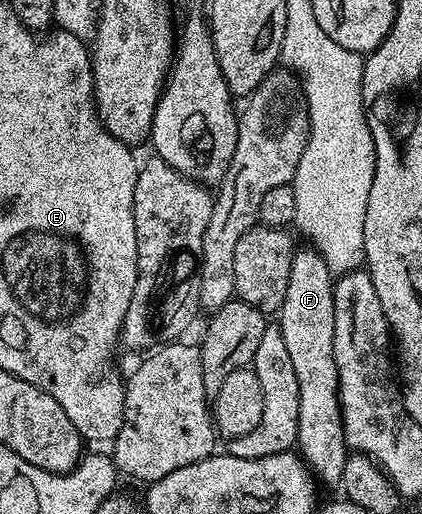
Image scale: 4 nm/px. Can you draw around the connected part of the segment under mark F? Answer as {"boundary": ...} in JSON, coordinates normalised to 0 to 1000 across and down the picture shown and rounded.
{"boundary":[[[739,479],[709,481],[694,498],[682,558],[654,634],[673,650],[692,712],[701,718],[701,743],[711,743],[711,821],[701,877],[765,944],[801,946],[810,940],[825,874],[801,772],[801,714],[791,695],[789,547],[789,531],[754,486]]]}

